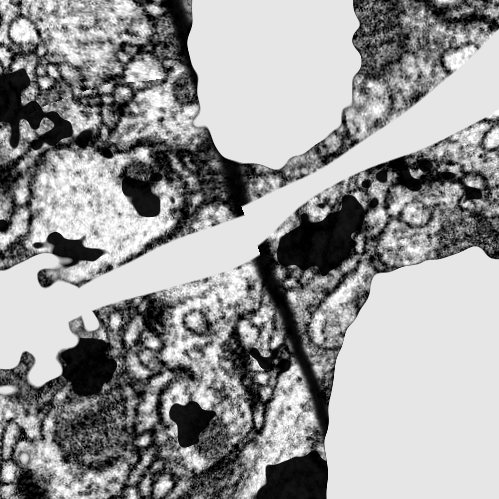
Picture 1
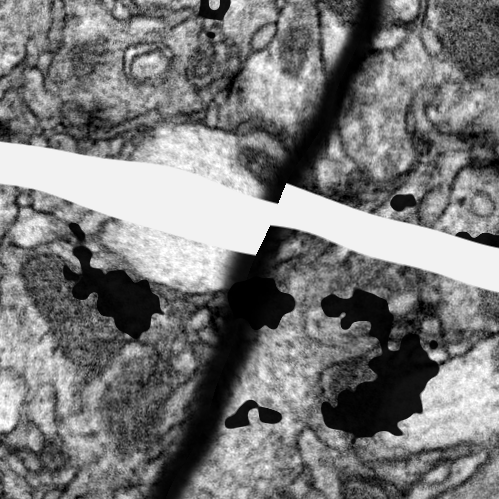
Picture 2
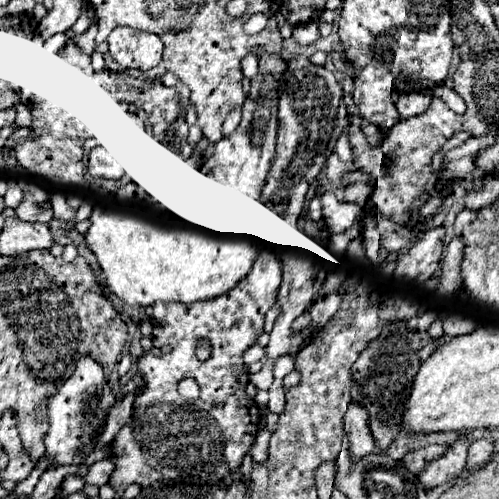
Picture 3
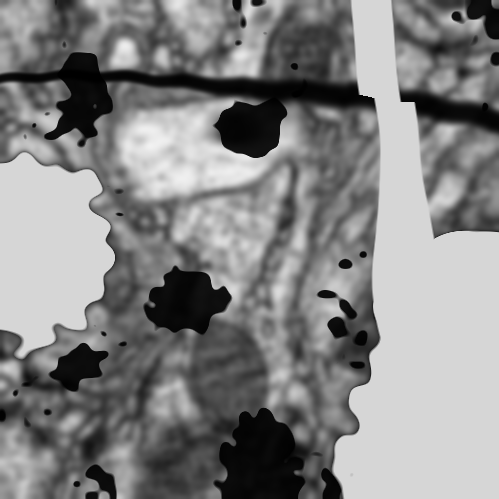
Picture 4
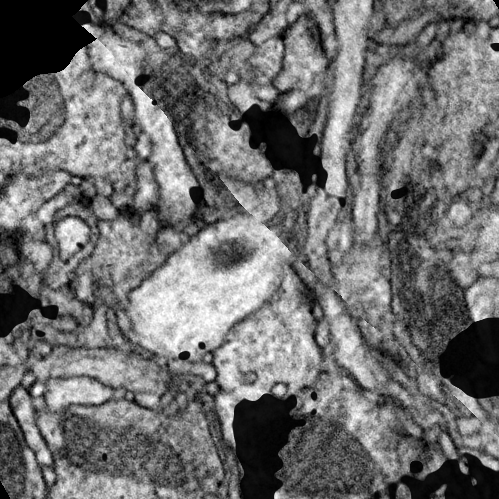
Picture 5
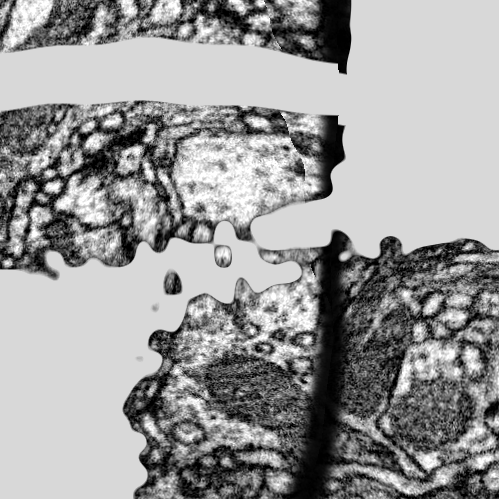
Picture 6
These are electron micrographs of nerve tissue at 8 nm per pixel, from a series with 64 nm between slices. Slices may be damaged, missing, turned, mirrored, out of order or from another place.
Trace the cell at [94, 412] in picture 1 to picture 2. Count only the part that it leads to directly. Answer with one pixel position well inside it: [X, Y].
[119, 412]

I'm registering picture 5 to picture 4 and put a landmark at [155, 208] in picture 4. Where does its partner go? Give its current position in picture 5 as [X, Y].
[198, 368]

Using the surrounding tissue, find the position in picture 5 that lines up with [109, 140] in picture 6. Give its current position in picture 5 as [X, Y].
[67, 325]

